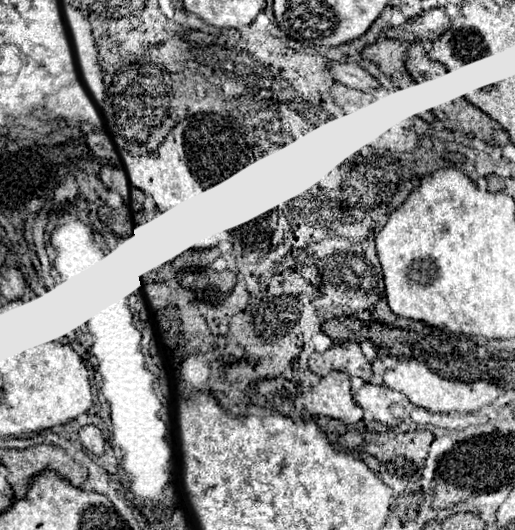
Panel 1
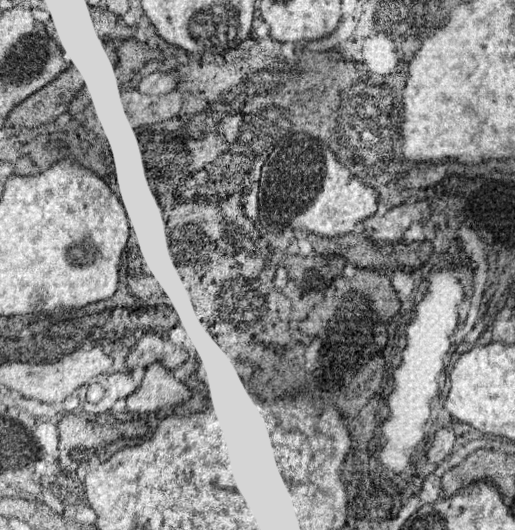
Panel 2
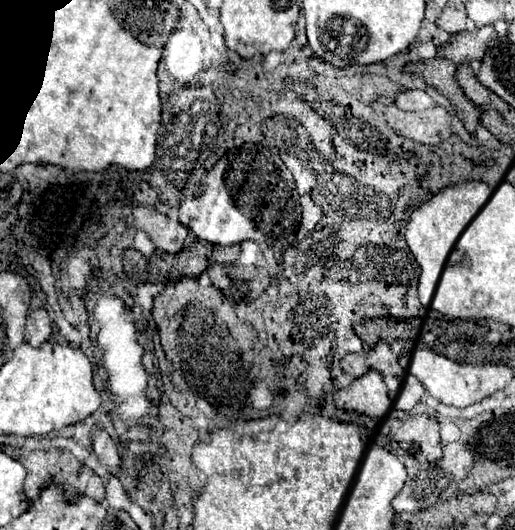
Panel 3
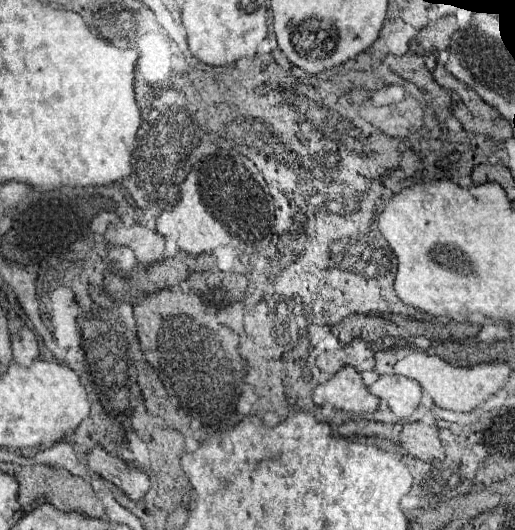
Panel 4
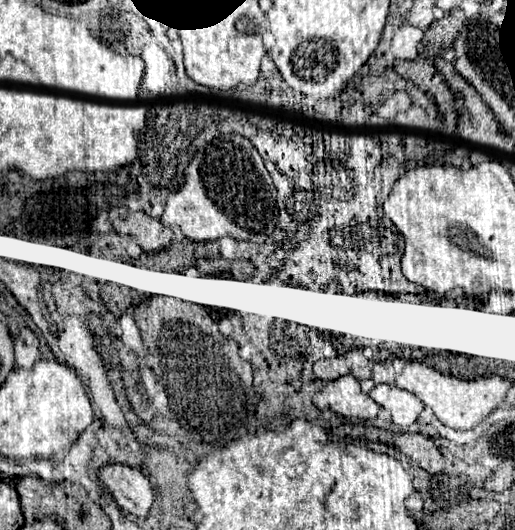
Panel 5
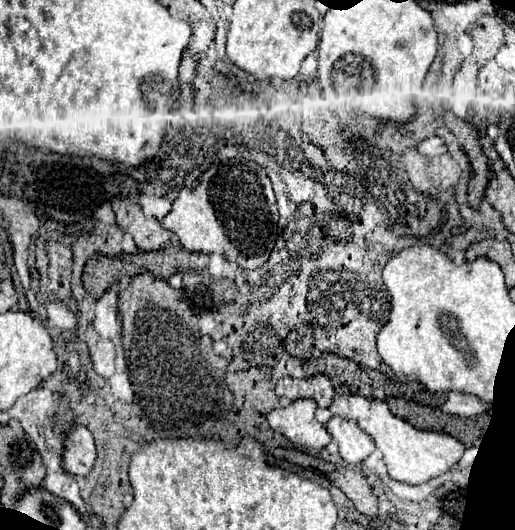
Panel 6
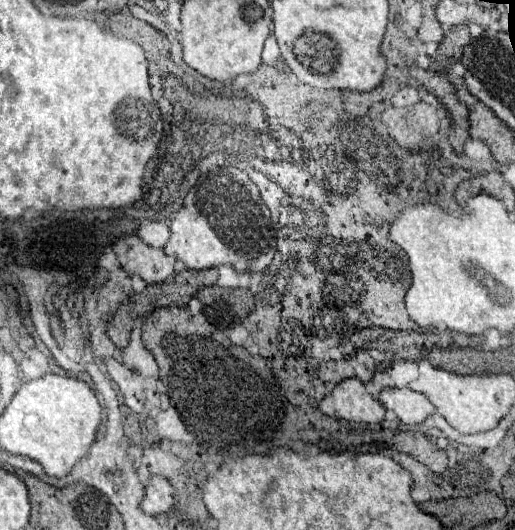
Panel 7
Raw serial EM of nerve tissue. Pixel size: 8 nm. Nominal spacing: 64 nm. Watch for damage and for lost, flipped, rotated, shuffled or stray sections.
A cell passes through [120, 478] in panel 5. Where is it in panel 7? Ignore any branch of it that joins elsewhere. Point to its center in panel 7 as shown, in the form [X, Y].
[160, 500]

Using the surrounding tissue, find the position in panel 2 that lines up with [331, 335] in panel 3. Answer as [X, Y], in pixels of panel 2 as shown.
[214, 327]

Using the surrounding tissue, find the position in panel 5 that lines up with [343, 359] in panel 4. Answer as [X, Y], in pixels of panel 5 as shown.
[341, 364]

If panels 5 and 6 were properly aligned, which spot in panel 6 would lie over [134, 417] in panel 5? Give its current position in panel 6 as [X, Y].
[91, 377]

